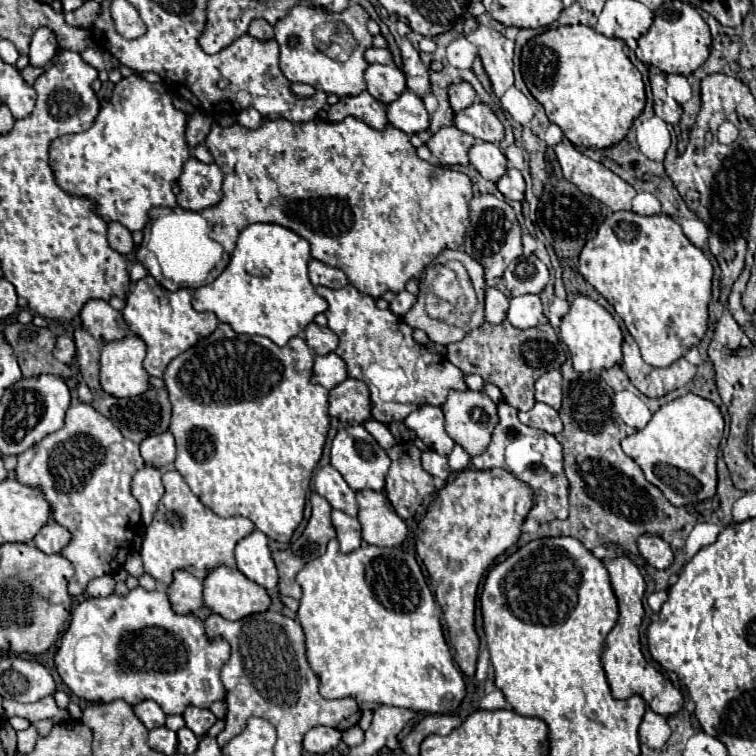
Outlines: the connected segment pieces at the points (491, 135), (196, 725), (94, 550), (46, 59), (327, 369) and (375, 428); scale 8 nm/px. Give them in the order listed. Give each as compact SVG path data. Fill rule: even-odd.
M475 101L465 111L455 113L455 127L475 139L499 143L505 137L505 129L489 105Z
M187 707L183 719L197 737L203 737L209 731L209 727L215 723L215 715L209 709L199 709L199 707Z
M77 403L67 409L63 429L17 455L17 461L17 481L41 489L51 507L51 517L71 533L71 541L61 551L75 567L69 593L77 597L89 579L121 569L135 535L131 519L141 517L141 505L131 495L131 479L143 467L139 445L125 439L91 405Z
M41 27L33 33L31 51L29 51L29 65L33 67L47 67L57 53L57 39L55 33L47 27Z
M335 353L315 357L313 377L311 377L313 383L323 385L325 389L333 389L335 385L339 385L345 379L347 379L347 369L345 369L345 363L341 357L337 357Z
M367 419L367 421L363 423L363 427L377 439L377 443L379 443L383 449L389 449L389 447L393 447L393 445L397 443L395 437L391 435L389 427L383 425L383 423L379 423L377 419Z

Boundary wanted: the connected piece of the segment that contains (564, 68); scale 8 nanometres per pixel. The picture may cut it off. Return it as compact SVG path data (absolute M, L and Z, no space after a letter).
M555 27L527 41L521 73L549 121L559 125L575 147L603 149L619 143L645 107L645 85L627 53L625 41L605 37L591 27Z

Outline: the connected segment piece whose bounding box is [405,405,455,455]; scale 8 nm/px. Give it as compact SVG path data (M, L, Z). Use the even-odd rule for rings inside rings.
M423 405L417 411L413 411L407 419L405 425L415 431L415 435L433 451L441 455L449 455L453 449L453 439L445 431L445 419L441 407L433 405Z

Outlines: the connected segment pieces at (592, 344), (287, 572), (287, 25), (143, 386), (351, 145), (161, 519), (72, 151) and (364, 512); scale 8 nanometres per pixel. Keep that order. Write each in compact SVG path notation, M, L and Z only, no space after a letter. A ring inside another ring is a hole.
M585 295L575 297L569 313L561 321L559 333L561 333L563 343L571 351L573 369L579 373L585 373L591 369L611 369L619 365L623 359L623 353L621 353L623 333L621 333L619 323L613 319L613 315L607 309L603 309L599 303L595 303L593 299Z
M315 491L311 493L311 499L309 499L309 501L311 501L311 507L313 507L313 515L311 515L311 519L309 519L307 529L303 531L303 535L301 535L287 551L277 551L277 553L273 553L275 565L277 565L277 569L279 569L279 589L281 589L283 595L289 595L289 597L293 597L293 599L299 599L299 597L301 597L301 585L295 581L297 573L303 569L303 565L305 565L307 561L313 561L313 559L321 557L321 555L325 553L327 541L335 537L335 527L333 527L333 523L331 523L331 511L333 511L331 505L329 505L321 495L317 495Z
M353 5L353 7L347 7L345 11L341 13L325 13L321 9L311 9L311 7L295 7L293 11L289 11L287 17L283 17L277 25L275 25L275 41L279 43L279 49L281 49L281 61L279 61L279 67L283 71L283 75L293 81L293 83L307 83L307 85L313 85L315 89L319 91L325 91L325 93L335 93L339 97L347 97L347 95L359 95L361 91L365 91L365 79L363 79L363 73L367 69L367 63L363 61L363 51L367 47L371 47L371 35L365 27L369 15L365 13L363 7L359 5ZM327 21L341 21L345 23L355 41L357 41L357 47L353 49L351 57L341 63L337 59L331 59L327 57L325 53L321 53L317 47L315 47L315 29L317 25L321 23L327 23Z
M127 335L125 339L105 343L101 349L101 387L113 397L135 397L149 389L149 373L143 367L145 341L137 335Z
M345 117L341 123L329 123L329 121L321 121L321 119L313 119L307 123L293 123L289 119L263 119L263 125L259 129L247 129L247 127L241 127L239 123L235 123L231 127L221 127L219 123L213 123L205 143L207 143L211 155L215 157L215 163L221 167L225 179L223 179L223 199L215 207L203 211L203 217L209 221L209 229L211 229L209 235L215 241L219 241L227 253L233 251L237 237L245 227L249 227L253 223L277 223L277 225L283 225L283 227L295 231L297 235L305 237L311 245L313 259L341 269L347 275L349 283L353 287L357 287L357 291L377 299L377 297L381 297L381 291L385 291L385 289L389 289L393 293L403 291L407 281L419 279L421 271L441 251L459 249L463 243L465 231L469 227L469 201L473 197L471 179L461 171L453 171L449 167L433 165L433 163L419 159L409 137L403 131L397 131L397 127L393 127L393 125L387 125L383 131L375 131L357 117Z
M169 469L163 473L165 493L159 501L159 509L145 531L145 541L141 547L145 573L155 577L157 581L169 585L173 581L173 573L185 569L193 573L197 579L205 579L209 571L225 565L235 567L235 545L243 537L247 537L255 525L245 517L219 517L211 509L207 509L197 495L191 493L183 477Z
M129 75L115 83L113 97L101 105L101 111L91 129L73 135L63 135L51 141L49 163L57 177L57 183L67 193L91 197L99 205L97 213L107 223L117 221L129 231L139 231L149 223L149 211L153 207L177 207L171 187L179 179L183 163L189 159L185 125L187 115L175 109L171 91L165 87L165 83L149 83L139 75Z
M363 489L357 493L357 503L363 541L377 547L395 547L403 543L407 537L407 525L393 511L385 493Z

